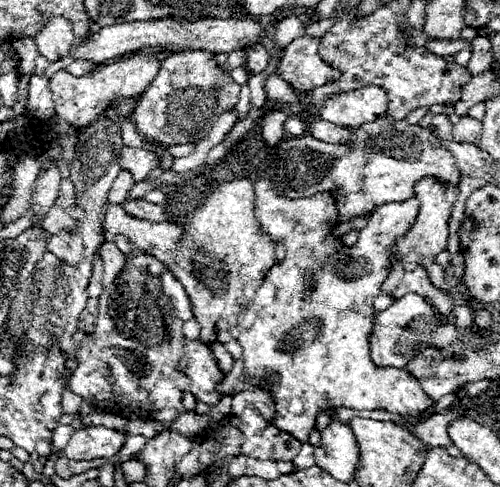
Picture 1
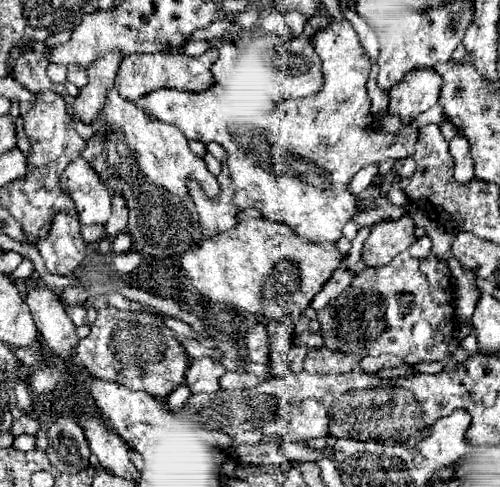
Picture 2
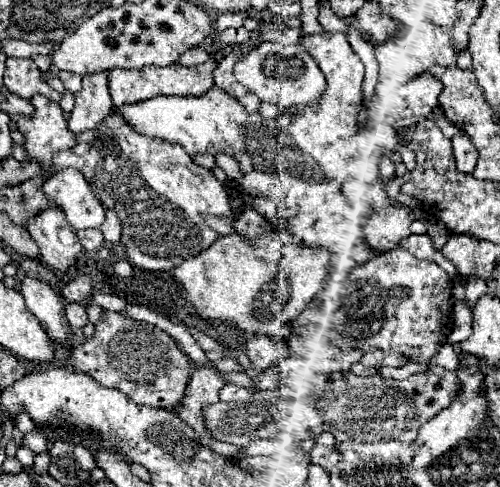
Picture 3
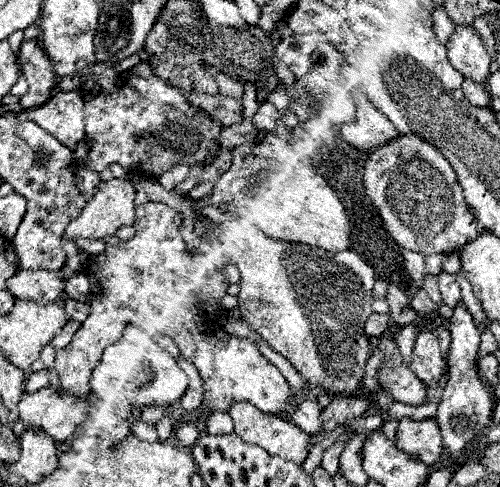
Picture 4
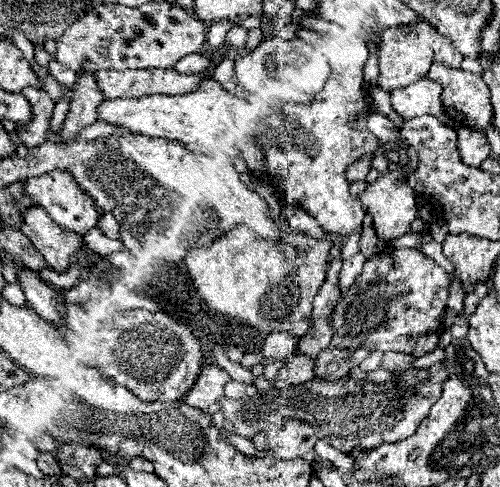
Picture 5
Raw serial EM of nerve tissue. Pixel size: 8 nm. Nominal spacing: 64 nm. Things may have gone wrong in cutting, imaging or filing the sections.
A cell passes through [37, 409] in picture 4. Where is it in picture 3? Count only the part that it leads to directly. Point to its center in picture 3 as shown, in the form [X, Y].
[346, 0]

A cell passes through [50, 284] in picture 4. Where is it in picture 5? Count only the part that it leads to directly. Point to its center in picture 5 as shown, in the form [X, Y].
[422, 99]

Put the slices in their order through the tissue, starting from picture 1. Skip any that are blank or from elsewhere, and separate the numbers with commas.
1, 2, 3, 5, 4

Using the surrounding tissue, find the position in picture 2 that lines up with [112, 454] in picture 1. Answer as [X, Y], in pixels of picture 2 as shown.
[498, 300]

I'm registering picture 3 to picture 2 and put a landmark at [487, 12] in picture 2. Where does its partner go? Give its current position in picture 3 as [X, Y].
[489, 14]

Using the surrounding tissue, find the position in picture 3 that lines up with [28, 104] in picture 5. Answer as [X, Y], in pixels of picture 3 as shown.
[38, 108]

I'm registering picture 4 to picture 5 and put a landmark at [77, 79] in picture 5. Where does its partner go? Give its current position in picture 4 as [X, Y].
[314, 463]

